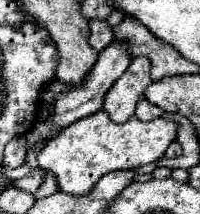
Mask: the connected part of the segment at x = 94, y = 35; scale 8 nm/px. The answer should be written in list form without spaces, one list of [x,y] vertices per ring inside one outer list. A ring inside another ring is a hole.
[[[90,21],[90,37],[88,37],[90,47],[94,47],[96,51],[102,51],[112,41],[114,41],[114,33],[106,21]]]

